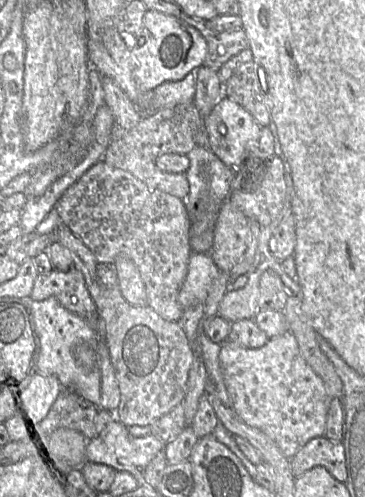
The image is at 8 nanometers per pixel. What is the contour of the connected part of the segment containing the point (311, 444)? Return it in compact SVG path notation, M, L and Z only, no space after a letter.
M322 435L309 441L291 459L292 471L296 478L317 466L326 467L336 479L347 481L348 472L343 442Z

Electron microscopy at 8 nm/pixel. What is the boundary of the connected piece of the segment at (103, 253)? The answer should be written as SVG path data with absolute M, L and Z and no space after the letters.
M99 161L64 192L54 208L59 214L61 225L67 226L82 240L98 263L113 265L119 255L129 257L137 266L145 284L148 305L165 320L180 320L184 309L178 302L178 295L193 252L190 242L191 222L185 200L151 190L130 172Z

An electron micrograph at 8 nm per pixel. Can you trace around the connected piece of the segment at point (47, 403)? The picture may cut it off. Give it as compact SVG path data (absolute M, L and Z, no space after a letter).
M36 373L17 399L12 416L29 425L44 422L63 389L56 376Z

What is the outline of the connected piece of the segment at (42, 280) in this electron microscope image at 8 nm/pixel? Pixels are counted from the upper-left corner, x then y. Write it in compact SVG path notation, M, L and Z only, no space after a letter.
M74 266L64 272L54 269L49 274L39 273L35 279L31 298L42 301L54 297L68 311L82 318L104 339L104 322L86 287L81 271Z

